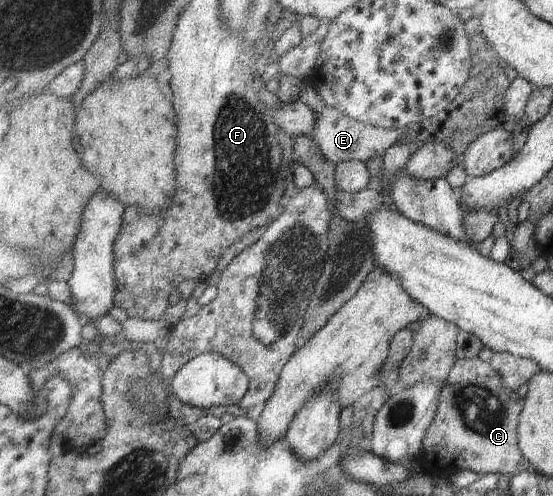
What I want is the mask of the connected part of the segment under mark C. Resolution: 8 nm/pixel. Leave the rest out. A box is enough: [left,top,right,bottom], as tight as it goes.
[419,357,532,477]

